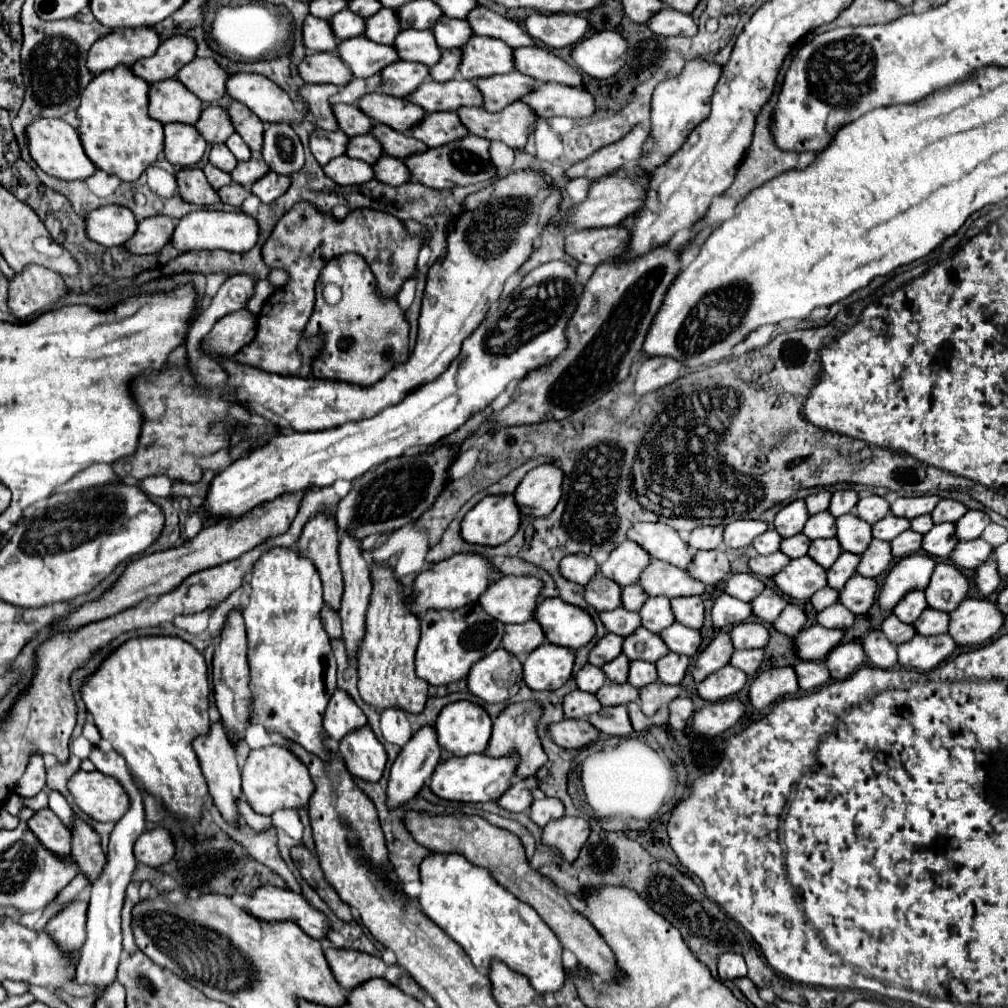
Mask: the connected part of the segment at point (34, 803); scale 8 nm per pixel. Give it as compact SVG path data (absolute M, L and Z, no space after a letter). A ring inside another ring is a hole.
M42 790L42 792L38 792L38 794L32 796L32 798L24 798L22 802L24 802L28 808L32 808L32 810L40 810L40 808L46 808L48 794Z

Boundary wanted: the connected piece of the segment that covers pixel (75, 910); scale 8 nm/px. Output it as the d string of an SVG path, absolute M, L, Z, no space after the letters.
M74 900L50 918L46 930L64 950L80 950L86 940L86 908L88 902Z

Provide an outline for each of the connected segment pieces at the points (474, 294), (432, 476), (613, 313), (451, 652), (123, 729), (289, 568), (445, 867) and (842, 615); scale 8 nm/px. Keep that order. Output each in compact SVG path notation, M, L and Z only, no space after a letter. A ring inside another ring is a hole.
M536 170L512 172L466 198L466 212L450 224L446 256L428 270L414 352L404 364L394 366L378 384L358 388L354 384L334 380L280 376L240 364L234 358L226 360L224 356L214 356L228 374L226 386L234 390L224 392L222 398L228 404L238 404L250 414L262 416L284 430L290 428L298 432L328 430L346 422L372 418L384 408L402 402L406 394L446 372L450 362L458 356L462 342L484 320L490 308L488 304L500 298L506 278L528 260L534 238L540 236L542 228L556 214L558 202L560 192L552 190L548 186L548 178Z
M450 446L438 448L434 454L398 456L394 460L374 466L362 474L350 494L340 500L336 508L336 524L340 532L352 532L356 538L364 538L376 532L394 532L404 524L416 520L434 504L442 490L446 470L450 466Z
M658 246L650 254L628 264L600 264L584 286L576 310L566 324L568 346L562 356L528 372L518 384L512 402L502 412L492 412L490 418L498 426L536 424L550 416L554 420L564 420L604 396L612 386L624 382L634 360L642 352L654 316L678 272L680 258L666 246Z
M480 604L456 610L428 610L420 616L422 638L416 652L416 674L434 686L444 686L466 678L472 664L502 646L504 624L490 618Z
M138 636L120 644L100 668L94 670L80 686L82 700L88 712L94 716L94 724L104 740L112 742L112 748L126 758L128 768L136 782L152 796L162 800L176 816L190 816L192 822L200 820L202 804L208 798L206 780L200 772L200 762L192 748L192 740L208 732L208 668L204 656L186 640L178 636Z
M274 546L256 560L250 586L250 602L242 610L242 616L248 632L250 680L254 684L252 722L260 722L266 730L298 742L308 752L312 752L314 730L314 738L322 740L322 750L312 754L328 760L322 718L336 690L336 660L320 620L324 598L318 570L296 546ZM254 716L258 716L258 720Z
M432 852L420 864L420 882L422 882L422 890L418 894L420 910L430 920L434 920L450 938L454 938L466 950L466 954L472 958L474 966L488 968L490 960L496 958L496 960L504 962L506 966L510 966L514 972L520 972L520 974L528 976L530 984L540 994L556 992L562 986L562 982L564 982L564 968L562 968L562 962L560 962L562 946L558 946L558 938L546 926L546 922L540 920L538 912L532 906L528 906L522 900L518 900L516 896L512 896L512 892L502 888L494 880L490 870L470 864L460 854Z
M836 602L834 606L818 612L818 624L822 624L822 626L824 624L850 624L852 626L854 620L856 620L856 616L840 602Z

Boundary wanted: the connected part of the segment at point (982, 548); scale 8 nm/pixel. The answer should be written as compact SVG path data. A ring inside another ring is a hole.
M976 538L970 542L958 542L954 548L950 560L958 568L978 568L982 562L986 562L994 554L994 546L988 544L984 538Z

